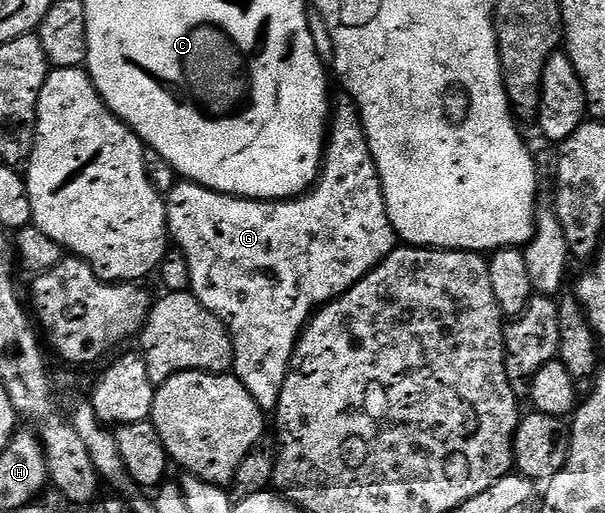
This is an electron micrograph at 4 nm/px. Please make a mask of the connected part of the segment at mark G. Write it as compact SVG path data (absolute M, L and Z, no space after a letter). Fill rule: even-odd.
M346 92L341 93L341 98L334 102L334 109L330 114L330 137L326 142L326 153L322 163L320 177L317 178L315 186L311 190L305 190L303 194L294 198L283 200L261 200L258 198L237 198L235 194L219 194L217 190L211 190L200 186L196 182L187 180L177 181L176 186L166 196L168 207L168 233L171 241L186 256L186 264L190 264L190 280L192 281L190 292L205 308L218 320L232 337L234 348L234 360L232 370L237 380L254 396L261 410L265 412L275 411L280 404L282 396L282 384L288 375L288 368L292 365L292 353L296 351L296 344L300 341L300 335L304 333L313 314L321 306L332 302L346 293L358 280L362 280L375 270L378 263L386 260L392 251L397 249L398 239L394 228L390 224L390 216L386 212L386 200L380 183L380 173L374 164L374 156L370 152L368 137L364 131L364 125L360 119L360 110L356 107L356 101Z

